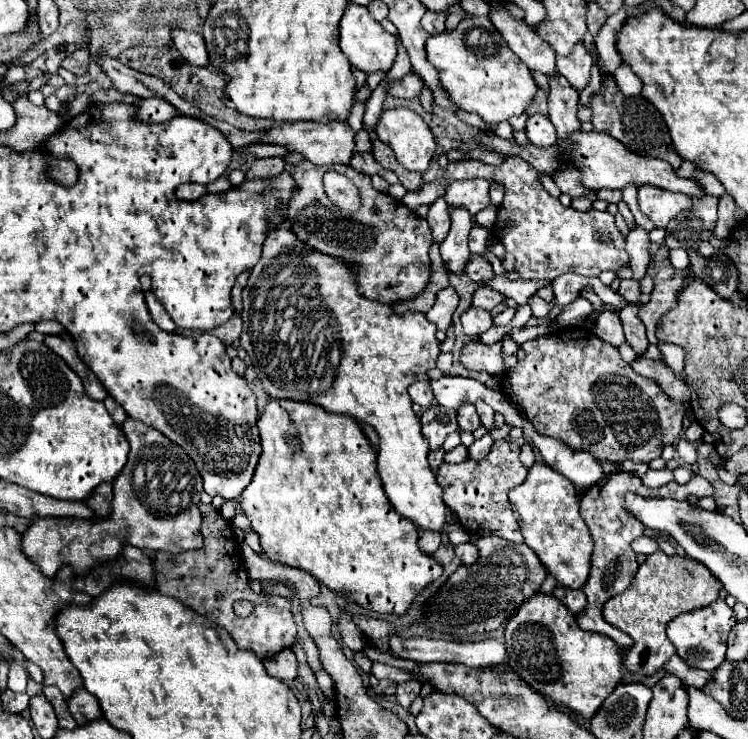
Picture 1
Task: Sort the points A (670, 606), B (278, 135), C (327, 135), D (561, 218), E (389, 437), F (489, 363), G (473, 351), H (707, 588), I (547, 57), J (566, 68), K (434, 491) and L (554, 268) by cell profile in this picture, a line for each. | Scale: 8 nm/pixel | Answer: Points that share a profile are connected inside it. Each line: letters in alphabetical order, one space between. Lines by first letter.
A H
B C
D L
E K
F G
I
J

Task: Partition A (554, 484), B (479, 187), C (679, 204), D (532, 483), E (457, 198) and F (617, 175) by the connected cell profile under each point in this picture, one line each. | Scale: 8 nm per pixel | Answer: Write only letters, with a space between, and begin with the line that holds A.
A D
B E
C
F

